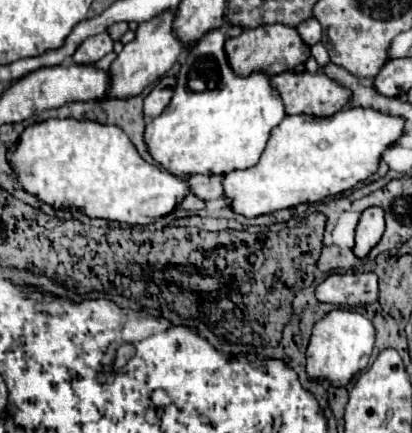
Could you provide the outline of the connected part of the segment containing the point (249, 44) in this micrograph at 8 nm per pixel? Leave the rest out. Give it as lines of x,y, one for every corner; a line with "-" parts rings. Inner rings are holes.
281,23
261,25
255,29
243,29
239,37
227,39
225,51
227,51
231,69
241,77
251,75
253,71
265,71
267,75
277,75
281,71
295,69
297,65
305,63
307,57
311,55
311,47
301,39
297,29
289,25
281,25

